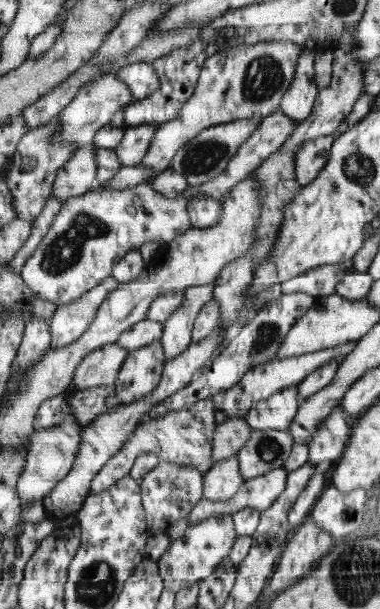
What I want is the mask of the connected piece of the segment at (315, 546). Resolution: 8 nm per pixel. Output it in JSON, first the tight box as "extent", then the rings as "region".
{"extent":[268,522,332,592],"region":[[[306,522],[298,532],[293,532],[268,586],[274,592],[286,590],[308,576],[316,560],[328,552],[332,544],[330,535],[314,522]]]}

